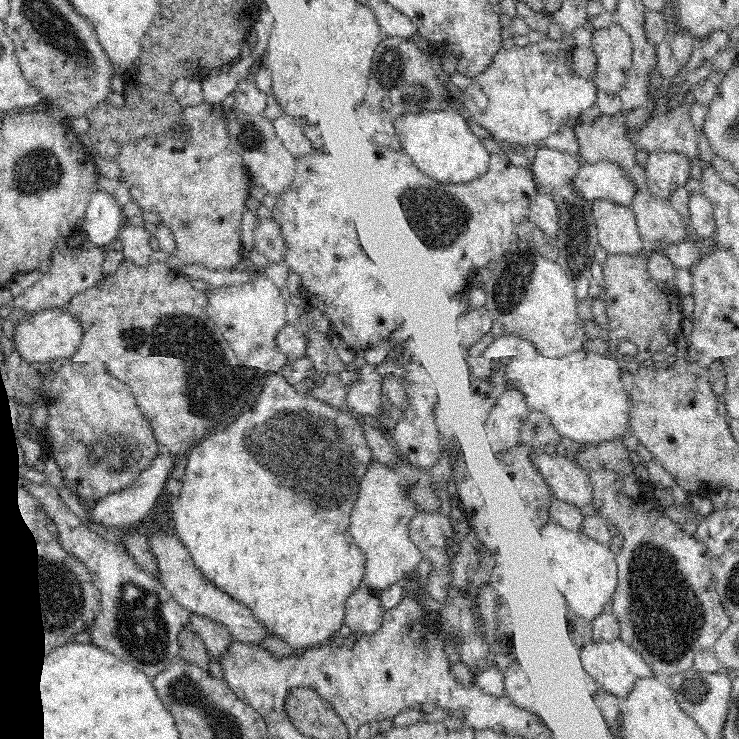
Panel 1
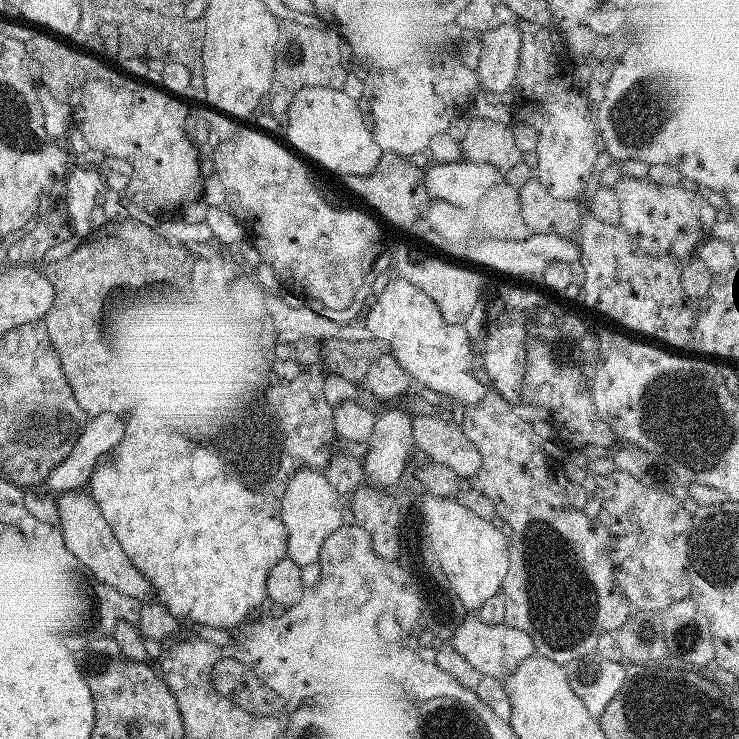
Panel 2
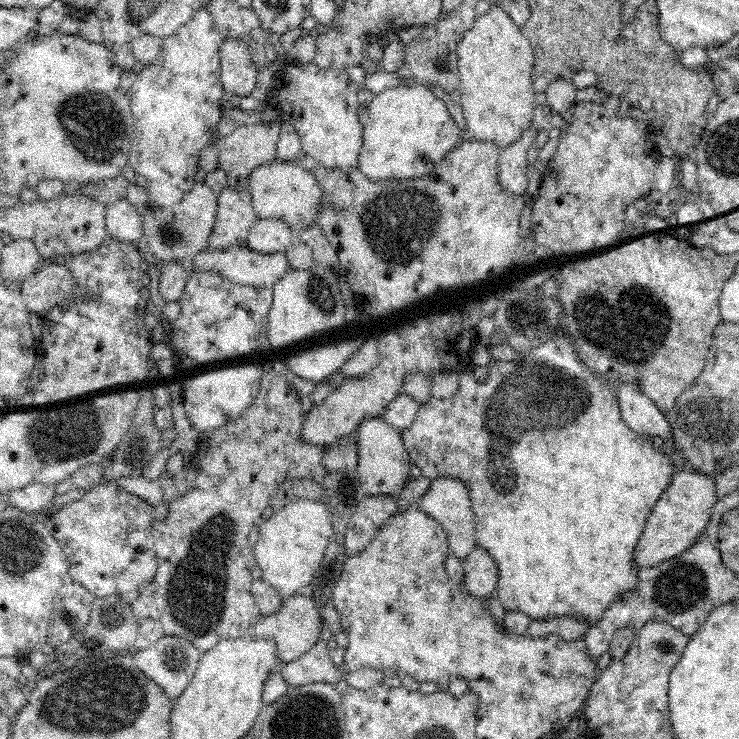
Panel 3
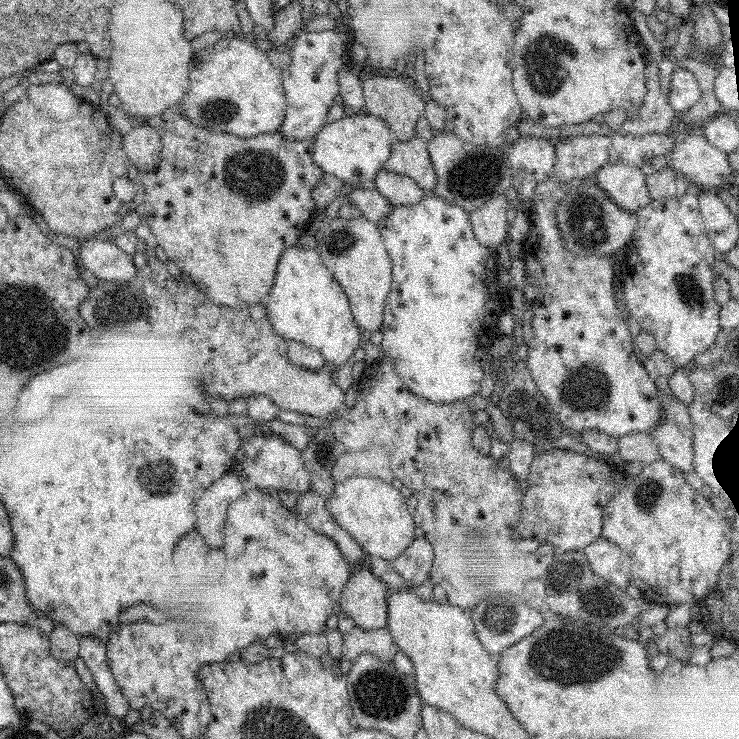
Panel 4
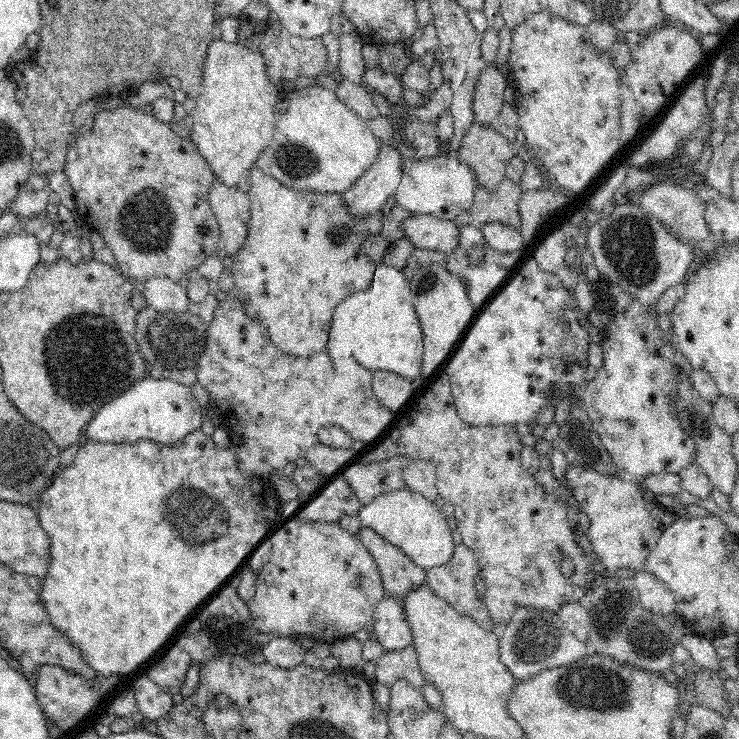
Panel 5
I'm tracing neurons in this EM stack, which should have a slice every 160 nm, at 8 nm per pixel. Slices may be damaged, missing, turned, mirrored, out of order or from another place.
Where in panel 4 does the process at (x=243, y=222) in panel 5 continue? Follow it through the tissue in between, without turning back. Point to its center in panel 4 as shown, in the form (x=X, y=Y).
(x=142, y=144)

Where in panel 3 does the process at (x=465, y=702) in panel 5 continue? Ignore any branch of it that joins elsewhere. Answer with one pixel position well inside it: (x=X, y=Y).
(x=222, y=703)

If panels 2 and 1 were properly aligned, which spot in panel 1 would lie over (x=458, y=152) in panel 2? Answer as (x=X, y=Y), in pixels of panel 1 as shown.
(x=556, y=159)

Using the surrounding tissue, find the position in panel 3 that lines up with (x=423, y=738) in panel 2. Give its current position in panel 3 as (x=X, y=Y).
(x=329, y=729)

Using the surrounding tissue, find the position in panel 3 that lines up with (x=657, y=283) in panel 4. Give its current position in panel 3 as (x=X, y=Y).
(x=12, y=358)

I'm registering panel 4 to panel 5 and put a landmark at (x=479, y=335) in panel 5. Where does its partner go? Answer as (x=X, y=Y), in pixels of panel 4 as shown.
(x=414, y=316)

